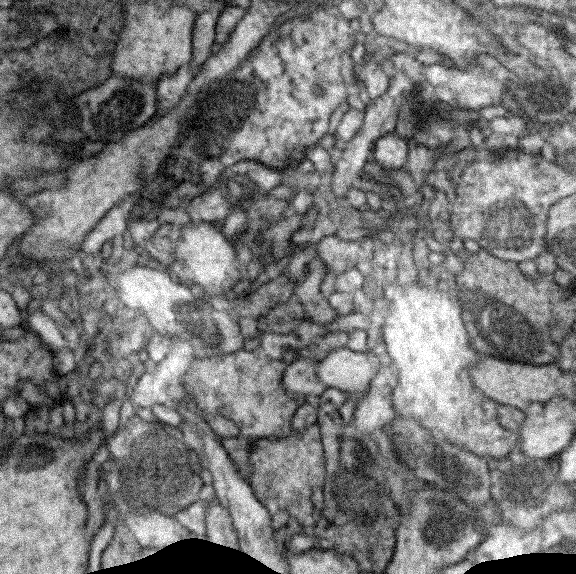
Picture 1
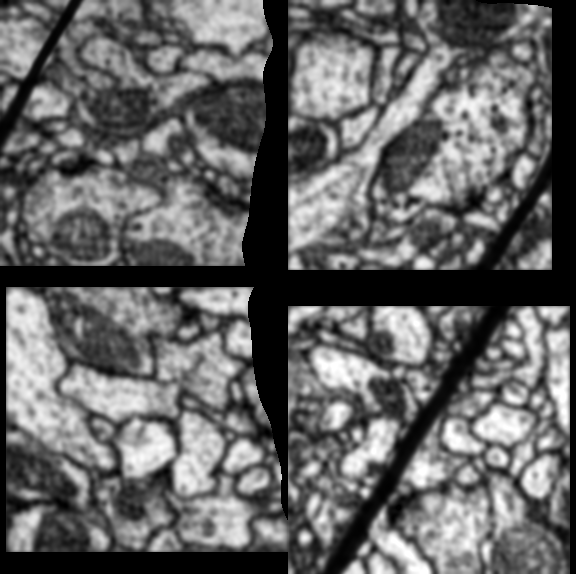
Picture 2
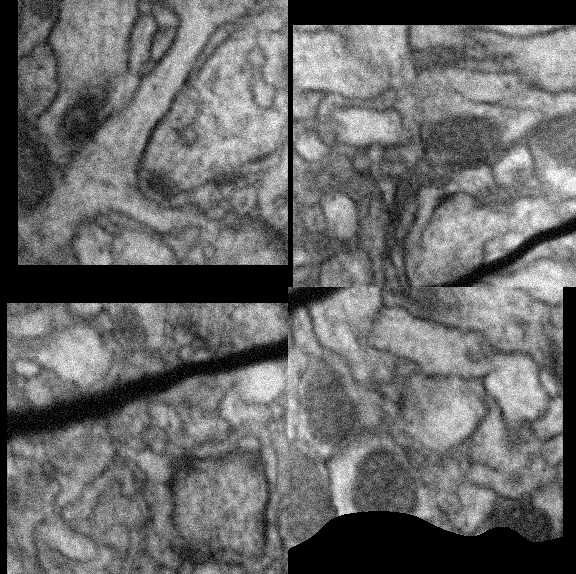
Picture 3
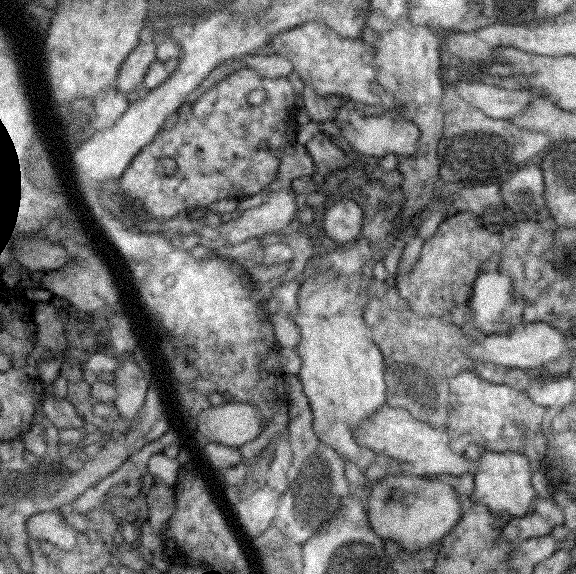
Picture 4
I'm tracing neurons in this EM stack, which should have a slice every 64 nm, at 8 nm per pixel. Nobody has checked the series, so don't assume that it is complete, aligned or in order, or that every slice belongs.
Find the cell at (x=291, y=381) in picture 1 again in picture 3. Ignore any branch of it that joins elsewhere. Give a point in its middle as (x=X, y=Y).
(x=231, y=410)

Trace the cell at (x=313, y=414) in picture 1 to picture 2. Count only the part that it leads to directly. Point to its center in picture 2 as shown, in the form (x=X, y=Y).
(x=467, y=477)

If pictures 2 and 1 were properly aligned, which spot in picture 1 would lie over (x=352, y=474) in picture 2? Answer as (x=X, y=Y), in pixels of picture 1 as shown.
(x=150, y=394)

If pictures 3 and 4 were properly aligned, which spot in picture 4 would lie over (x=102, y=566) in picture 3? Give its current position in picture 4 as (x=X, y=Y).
(x=90, y=560)

